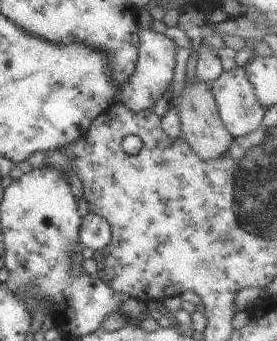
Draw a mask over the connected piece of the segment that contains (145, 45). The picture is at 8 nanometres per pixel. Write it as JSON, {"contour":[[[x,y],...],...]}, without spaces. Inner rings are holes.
{"contour":[[[142,27],[138,36],[138,58],[135,71],[127,82],[120,85],[121,89],[123,89],[121,103],[133,112],[149,110],[156,103],[157,99],[167,96],[172,83],[173,73],[175,73],[175,42],[165,36],[165,34],[146,30]]]}

